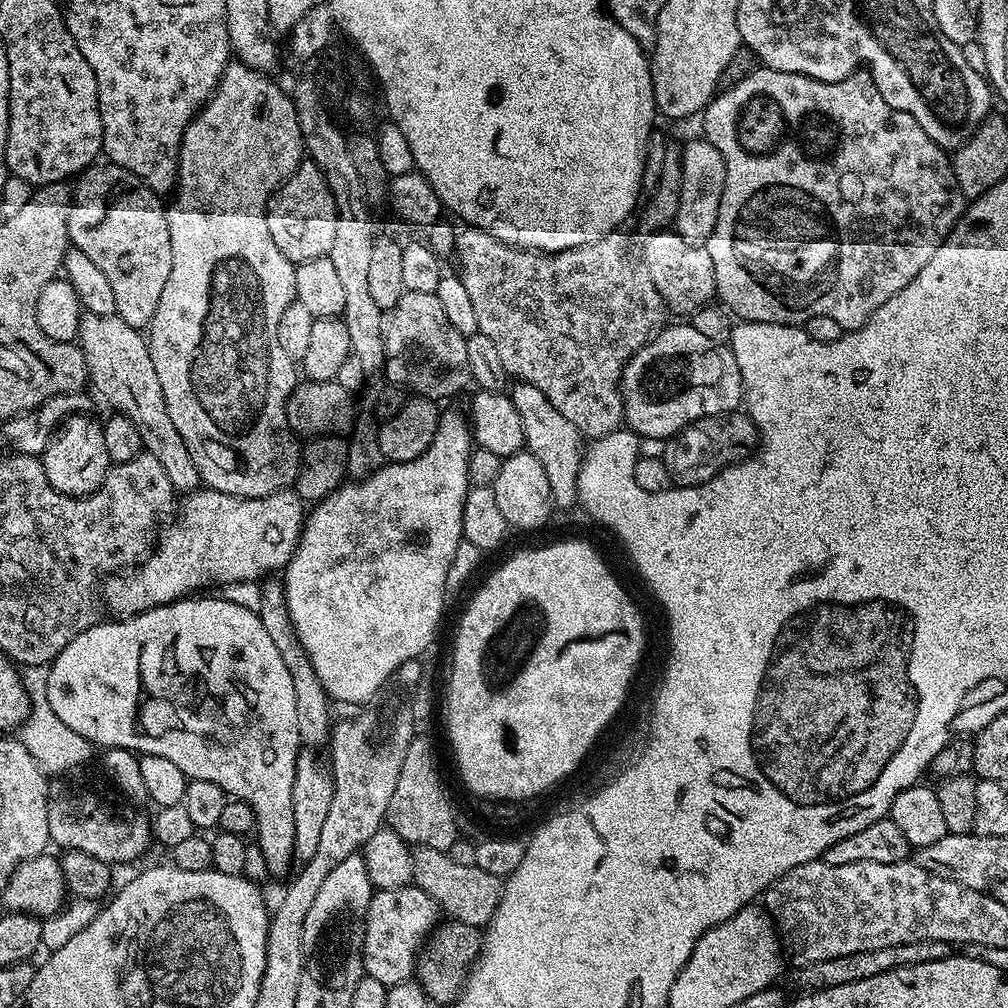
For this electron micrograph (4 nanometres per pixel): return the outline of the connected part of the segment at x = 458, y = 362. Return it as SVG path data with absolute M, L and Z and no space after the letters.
M405 291L398 303L383 314L384 376L389 385L437 402L469 387L472 375L470 362L466 362L466 338L450 326L436 294Z

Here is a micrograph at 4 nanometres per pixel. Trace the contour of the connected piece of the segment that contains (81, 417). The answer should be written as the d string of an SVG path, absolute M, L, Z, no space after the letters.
M72 414L56 429L53 437L48 442L48 448L43 454L46 478L50 478L50 486L67 496L89 496L104 480L110 467L110 461L106 454L106 438L101 421L91 420L88 414Z

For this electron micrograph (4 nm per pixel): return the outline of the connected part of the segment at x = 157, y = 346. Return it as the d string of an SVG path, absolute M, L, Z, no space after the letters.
M229 62L224 68L222 78L218 82L218 86L209 96L208 101L204 103L203 108L197 112L192 123L184 132L184 137L178 149L178 163L176 166L176 187L174 195L170 200L170 207L167 209L168 225L170 226L170 254L172 255L172 265L170 266L170 278L166 278L166 286L162 286L162 298L158 301L158 310L154 314L152 323L146 329L146 339L148 341L148 349L152 355L154 362L154 371L158 373L158 382L162 385L162 394L166 398L166 410L170 414L170 419L174 421L174 427L178 430L178 434L182 434L182 442L186 442L186 450L190 450L190 458L194 458L194 466L198 466L198 474L201 481L207 487L212 488L216 492L225 492L231 496L245 496L246 498L258 498L266 494L274 494L278 490L289 487L295 481L296 472L300 468L300 458L302 455L301 445L296 445L297 437L291 428L288 427L288 399L292 397L292 391L296 389L298 383L298 368L294 361L282 351L282 346L278 346L278 318L282 318L282 310L286 310L286 306L290 306L290 302L296 299L296 287L294 286L294 274L296 273L296 265L290 263L286 258L286 254L282 254L282 250L278 250L278 246L274 246L274 238L270 238L270 226L266 226L266 214L268 213L268 200L272 197L273 192L284 183L285 178L294 171L305 159L304 139L300 133L300 123L296 120L296 102L291 95L288 96L272 81L271 75L265 74L239 62Z

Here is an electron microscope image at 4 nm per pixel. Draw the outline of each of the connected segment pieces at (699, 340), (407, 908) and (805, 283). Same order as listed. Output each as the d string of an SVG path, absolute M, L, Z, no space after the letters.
M691 323L671 324L661 328L648 343L643 344L628 359L620 375L620 397L624 403L623 423L637 437L667 441L669 436L675 436L687 424L696 420L737 411L744 399L742 374L738 370L738 362L731 347L710 342L710 338L698 334L698 330L694 330Z
M415 886L373 891L364 918L364 945L360 951L364 975L389 986L413 979L418 957L441 916L438 902Z
M761 66L757 68L754 74L742 78L742 82L717 91L712 101L704 107L702 119L704 119L703 139L709 140L714 146L714 150L718 150L718 154L722 154L722 162L726 162L726 186L722 190L722 202L718 206L718 222L714 222L714 234L710 234L706 247L710 254L710 262L714 262L716 296L718 297L719 303L723 305L737 321L747 322L749 324L762 322L763 324L791 324L793 326L802 326L810 318L818 318L818 314L822 314L825 318L834 318L838 321L838 326L842 326L846 330L860 328L874 314L874 310L878 310L878 306L890 302L890 298L894 298L894 294L898 294L898 290L905 288L918 274L918 270L922 270L922 266L926 266L926 262L930 262L930 258L934 258L938 246L942 246L944 239L952 233L952 228L964 214L966 201L964 195L960 192L960 188L956 184L949 153L945 151L945 149L939 148L930 138L930 134L926 134L926 130L922 130L922 126L918 126L918 122L914 122L914 118L910 118L910 114L906 114L902 110L894 110L894 106L890 106L890 102L886 102L886 98L882 98L882 90L878 90L878 86L873 82L867 71L857 71L855 74L847 76L846 79L839 80L838 82L822 82L821 80L815 80L809 76L803 76L802 74L790 74L782 70L774 70L773 68Z

